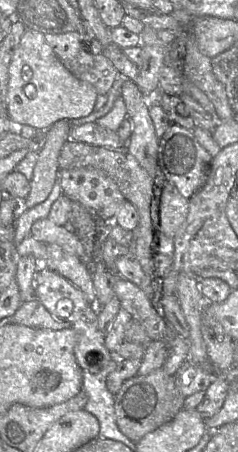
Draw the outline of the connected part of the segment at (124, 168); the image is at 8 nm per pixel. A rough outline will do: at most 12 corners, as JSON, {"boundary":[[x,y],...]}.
{"boundary":[[68,140],[60,170],[92,167],[138,212],[137,255],[165,241],[152,180],[125,149]]}

